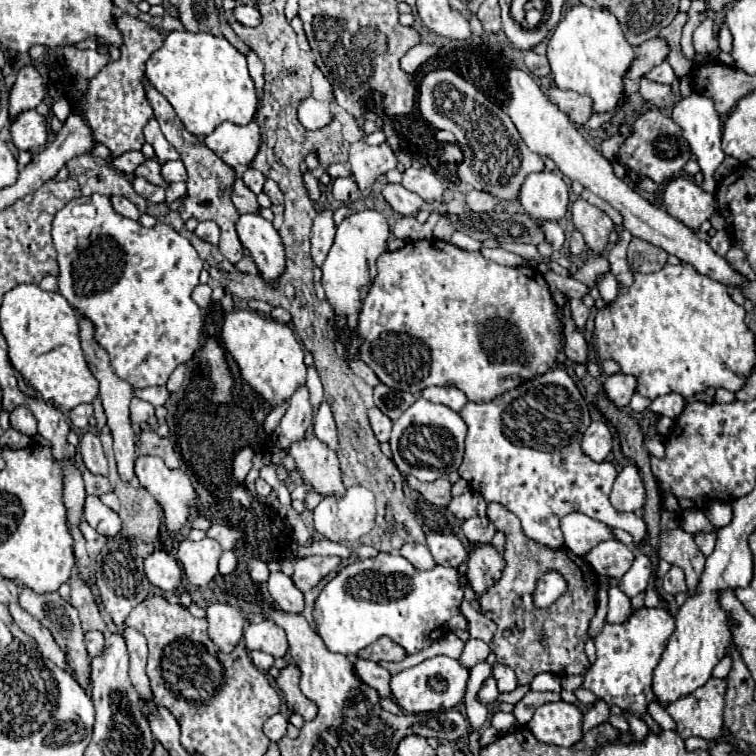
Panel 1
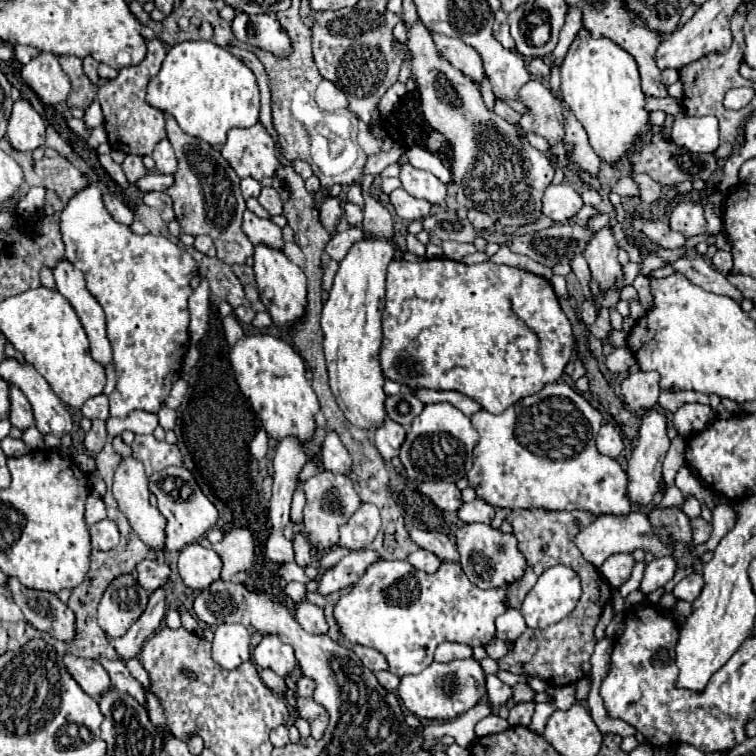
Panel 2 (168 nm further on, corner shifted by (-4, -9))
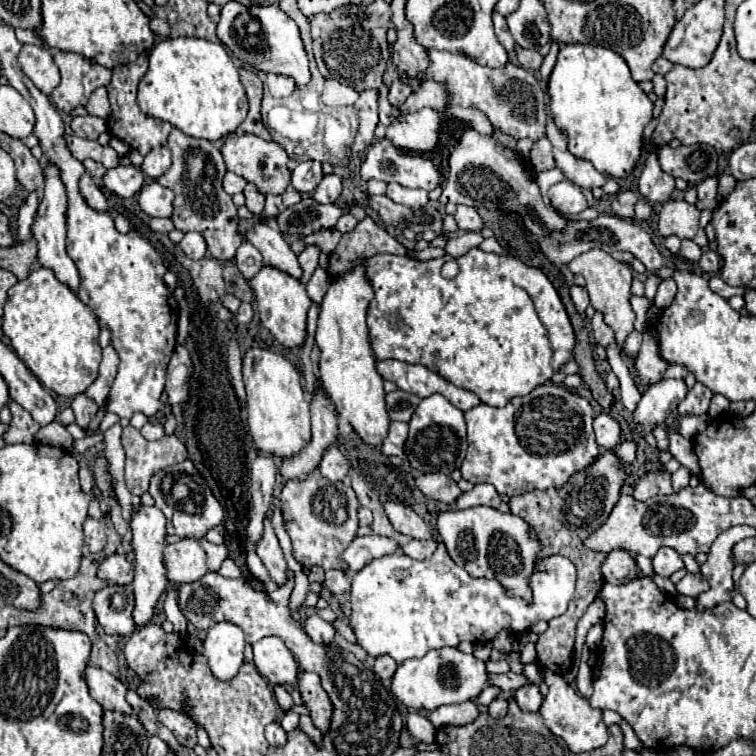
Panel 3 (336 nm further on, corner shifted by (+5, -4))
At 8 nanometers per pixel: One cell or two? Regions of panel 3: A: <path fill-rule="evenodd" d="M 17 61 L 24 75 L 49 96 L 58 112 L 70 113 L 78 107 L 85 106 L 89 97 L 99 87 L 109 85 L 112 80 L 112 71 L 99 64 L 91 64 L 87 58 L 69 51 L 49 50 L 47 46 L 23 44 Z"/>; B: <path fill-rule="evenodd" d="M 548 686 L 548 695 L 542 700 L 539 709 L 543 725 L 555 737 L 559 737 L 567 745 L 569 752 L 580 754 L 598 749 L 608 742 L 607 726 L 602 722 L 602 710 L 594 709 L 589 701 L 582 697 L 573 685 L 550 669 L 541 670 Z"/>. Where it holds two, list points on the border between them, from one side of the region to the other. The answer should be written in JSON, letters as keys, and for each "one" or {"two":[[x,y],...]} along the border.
{"A":{"two":[[51,50],[50,53],[53,62],[59,70],[60,79],[50,95]]},"B":"one"}

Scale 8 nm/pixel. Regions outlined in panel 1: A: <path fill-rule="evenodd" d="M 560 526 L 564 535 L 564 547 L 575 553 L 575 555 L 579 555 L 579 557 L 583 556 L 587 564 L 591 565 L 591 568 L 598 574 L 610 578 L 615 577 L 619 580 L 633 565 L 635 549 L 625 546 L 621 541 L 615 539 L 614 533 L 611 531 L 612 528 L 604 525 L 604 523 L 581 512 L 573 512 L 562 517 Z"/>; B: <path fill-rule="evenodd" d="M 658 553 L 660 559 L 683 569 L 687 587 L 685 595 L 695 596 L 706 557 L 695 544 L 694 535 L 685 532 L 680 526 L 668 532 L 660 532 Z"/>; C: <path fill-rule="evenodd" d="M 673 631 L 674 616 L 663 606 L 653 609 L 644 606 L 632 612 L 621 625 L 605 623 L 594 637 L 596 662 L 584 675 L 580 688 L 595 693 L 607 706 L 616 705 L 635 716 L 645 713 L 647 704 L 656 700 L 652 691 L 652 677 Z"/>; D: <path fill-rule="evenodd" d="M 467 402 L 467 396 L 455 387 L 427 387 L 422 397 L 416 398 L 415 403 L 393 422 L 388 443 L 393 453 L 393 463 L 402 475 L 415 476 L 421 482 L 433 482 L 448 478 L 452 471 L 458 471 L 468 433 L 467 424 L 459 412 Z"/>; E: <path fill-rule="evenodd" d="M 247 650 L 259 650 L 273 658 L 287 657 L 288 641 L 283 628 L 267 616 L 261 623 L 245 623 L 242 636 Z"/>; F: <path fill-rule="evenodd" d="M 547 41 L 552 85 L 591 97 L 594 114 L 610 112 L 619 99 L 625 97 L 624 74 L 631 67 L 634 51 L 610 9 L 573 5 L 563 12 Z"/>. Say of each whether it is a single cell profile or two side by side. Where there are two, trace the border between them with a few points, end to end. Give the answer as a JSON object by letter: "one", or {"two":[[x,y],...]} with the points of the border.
{"A":{"two":[[614,538],[601,540],[583,556]]},"B":"one","C":"one","D":{"two":[[422,395],[432,402],[444,404],[458,412]]},"E":"one","F":"one"}

